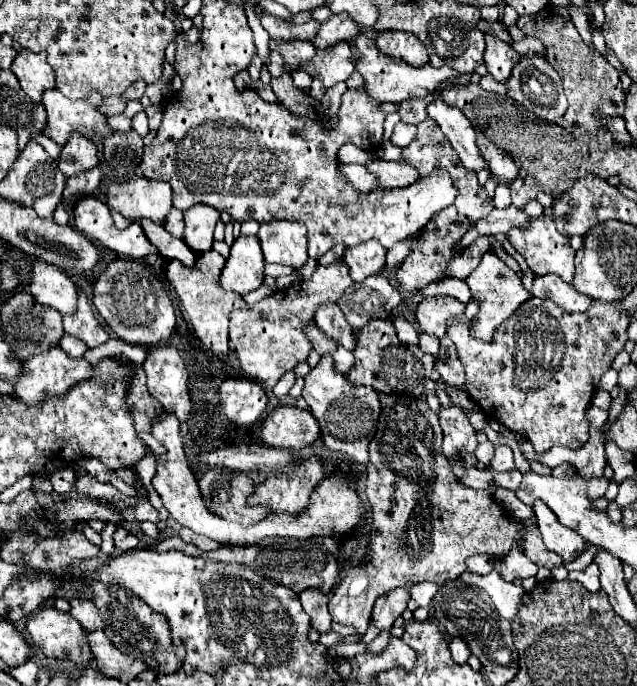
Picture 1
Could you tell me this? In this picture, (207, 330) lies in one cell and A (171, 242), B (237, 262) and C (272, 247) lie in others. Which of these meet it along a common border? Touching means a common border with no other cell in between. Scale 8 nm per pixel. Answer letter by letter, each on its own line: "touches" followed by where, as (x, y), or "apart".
A: touches (185, 264)
B: touches (221, 283)
C: apart

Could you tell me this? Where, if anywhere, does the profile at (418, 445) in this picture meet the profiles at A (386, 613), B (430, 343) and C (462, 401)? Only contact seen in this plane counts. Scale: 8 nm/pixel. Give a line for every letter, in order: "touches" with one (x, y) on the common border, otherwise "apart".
A: touches (384, 594)
B: apart
C: apart

